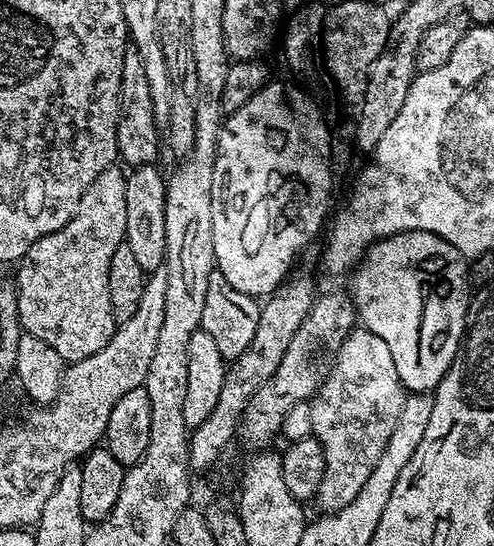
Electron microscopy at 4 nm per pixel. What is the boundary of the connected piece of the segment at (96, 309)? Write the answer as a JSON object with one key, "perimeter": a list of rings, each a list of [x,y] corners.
{"perimeter":[[[118,165],[104,169],[88,185],[68,225],[40,237],[17,264],[16,290],[22,330],[52,345],[67,364],[100,353],[114,335],[116,320],[108,293],[108,265],[112,265],[116,245],[126,237],[126,176],[127,172]]]}

